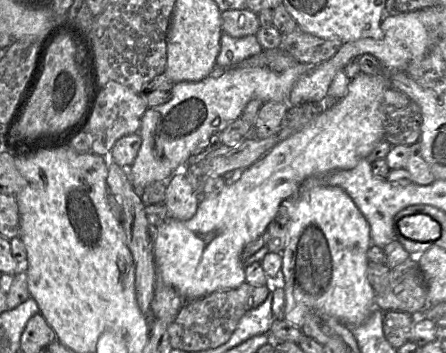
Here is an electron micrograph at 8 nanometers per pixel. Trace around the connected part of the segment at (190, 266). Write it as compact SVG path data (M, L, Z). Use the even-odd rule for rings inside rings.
M360 72L356 77L351 79L348 85L348 91L344 98L337 101L325 111L323 111L315 120L313 120L309 125L304 127L302 130L294 133L290 137L278 142L267 154L265 154L261 159L255 162L250 167L243 170L241 177L234 183L226 185L217 194L212 194L211 196L203 197L198 204L198 209L196 214L186 221L180 221L170 218L166 223L164 223L160 228L155 230L153 248L156 260L156 265L158 272L163 279L163 281L172 286L184 300L195 300L204 297L220 290L234 289L246 282L245 267L241 261L242 250L251 242L256 240L261 236L267 229L270 222L276 216L280 205L283 201L292 198L295 194L296 189L300 186L302 182L314 175L322 175L331 171L336 170L350 170L353 169L361 159L368 158L370 152L377 145L380 140L383 140L383 132L386 121L386 108L387 105L384 101L384 93L386 89L392 88L386 77L378 75L369 75Z

